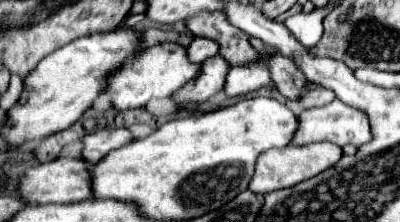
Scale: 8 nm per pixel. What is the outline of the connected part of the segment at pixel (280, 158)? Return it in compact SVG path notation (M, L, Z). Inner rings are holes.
M311 143L311 145L303 145L303 147L287 145L283 149L269 149L259 155L259 161L255 161L255 177L249 183L249 191L257 193L257 195L259 193L265 195L269 191L297 185L309 177L315 177L317 173L325 171L327 167L335 165L341 155L343 155L341 147L331 145L331 143Z

